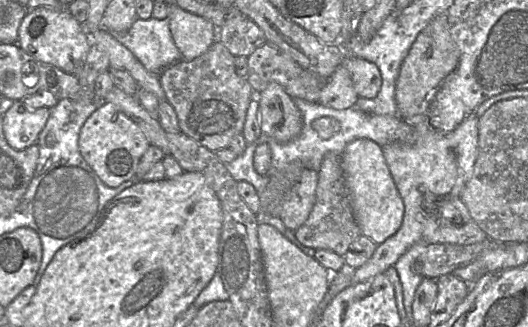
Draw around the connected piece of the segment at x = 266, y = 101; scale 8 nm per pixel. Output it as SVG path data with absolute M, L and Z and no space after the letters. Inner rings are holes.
M270 83L258 93L258 100L262 134L278 142L287 142L301 133L302 114L279 83Z

